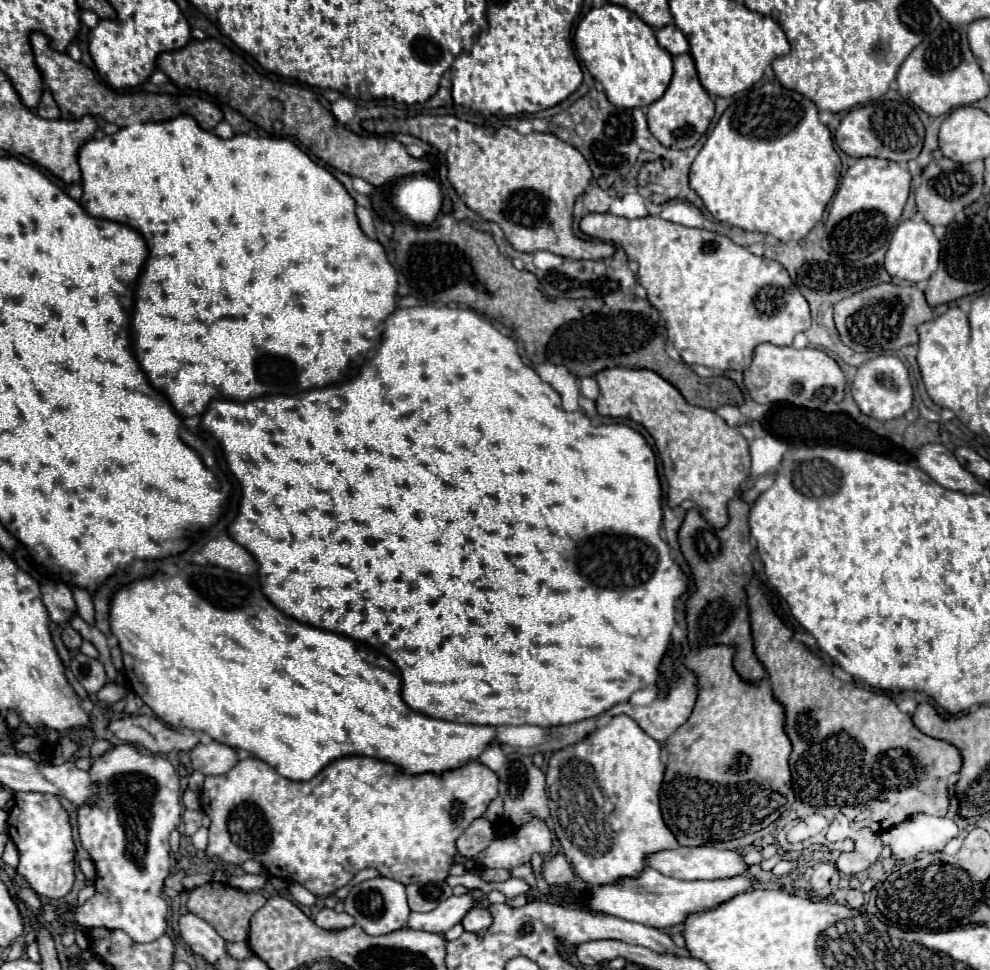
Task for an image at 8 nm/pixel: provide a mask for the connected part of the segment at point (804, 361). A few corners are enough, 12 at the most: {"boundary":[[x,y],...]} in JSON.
{"boundary":[[760,344],[744,384],[760,404],[816,410],[844,398],[818,348]]}

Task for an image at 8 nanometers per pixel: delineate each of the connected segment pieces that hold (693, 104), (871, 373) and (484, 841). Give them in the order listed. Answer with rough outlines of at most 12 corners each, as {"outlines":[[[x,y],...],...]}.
{"outlines":[[[690,54],[650,104],[648,128],[674,150],[694,146],[714,118],[714,100]],[[896,356],[864,362],[852,382],[860,410],[904,416],[912,384]],[[486,818],[456,840],[464,858],[478,856],[492,842],[492,824]]]}

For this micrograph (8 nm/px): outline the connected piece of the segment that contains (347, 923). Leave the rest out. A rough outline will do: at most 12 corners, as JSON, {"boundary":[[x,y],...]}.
{"boundary":[[322,908],[314,922],[324,930],[344,930],[354,926],[346,912]]}

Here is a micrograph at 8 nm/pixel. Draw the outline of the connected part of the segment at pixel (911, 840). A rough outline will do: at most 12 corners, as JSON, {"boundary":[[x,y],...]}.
{"boundary":[[914,814],[886,830],[892,860],[942,852],[958,832],[950,818]]}

